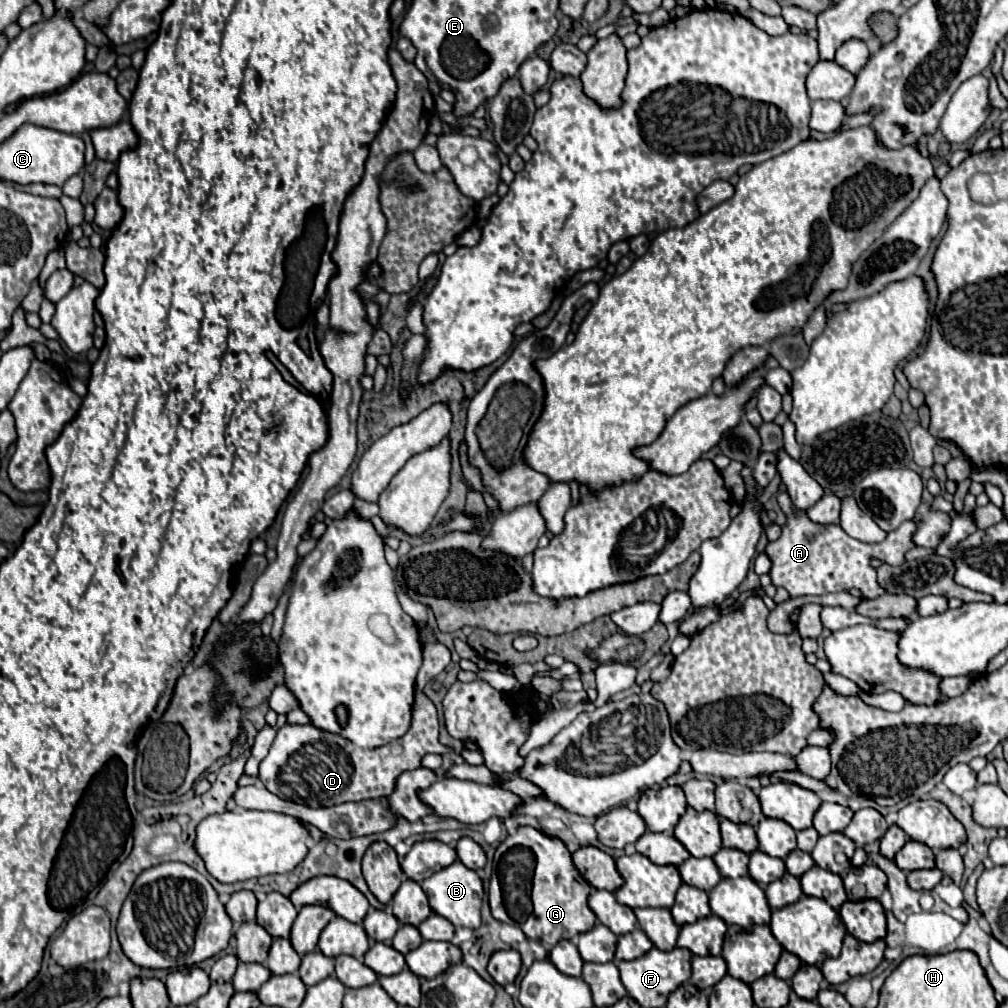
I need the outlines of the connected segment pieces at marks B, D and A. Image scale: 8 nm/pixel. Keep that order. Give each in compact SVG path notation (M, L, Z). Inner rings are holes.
M455 860L451 866L435 872L435 876L421 882L423 892L429 898L429 906L433 914L439 914L447 918L453 926L465 926L465 928L479 928L481 924L481 896L483 896L483 882L481 878L469 870L465 864Z
M417 690L415 704L413 704L413 724L411 724L409 732L403 738L399 738L399 740L395 740L395 742L391 742L387 746L381 746L381 748L361 750L359 746L351 744L349 740L343 740L337 734L323 732L323 730L319 730L319 728L315 728L311 724L305 724L305 726L285 724L277 732L277 738L275 738L267 758L259 764L259 778L265 784L265 788L269 792L273 792L275 796L279 796L281 800L291 800L291 802L305 804L305 806L311 806L311 808L317 808L317 806L337 806L337 804L343 804L343 802L359 802L359 800L371 800L371 798L387 796L387 792L391 792L391 784L395 784L395 776L399 776L399 772L419 768L421 766L421 758L425 754L441 754L443 756L445 748L449 748L449 746L443 746L439 742L437 710L435 710L433 702L421 690ZM305 746L313 746L313 748L321 750L321 754L303 754ZM297 752L299 752L299 764L289 762L289 760L293 760L293 754L297 754Z
M783 490L777 494L777 502L787 518L781 538L767 544L765 552L769 554L773 568L769 572L771 582L777 588L785 588L791 598L809 596L809 594L829 594L859 588L863 596L877 598L885 594L885 590L877 582L877 570L871 566L871 560L877 558L889 566L901 566L905 562L905 552L913 548L911 536L915 532L915 524L911 520L903 522L897 530L889 532L883 542L865 544L851 538L839 524L817 524L813 522L805 510L793 506L789 494Z

